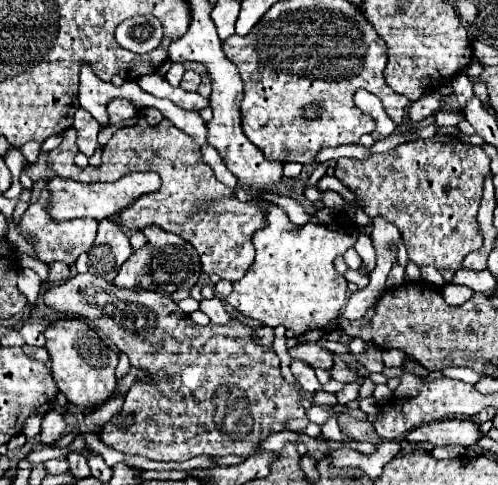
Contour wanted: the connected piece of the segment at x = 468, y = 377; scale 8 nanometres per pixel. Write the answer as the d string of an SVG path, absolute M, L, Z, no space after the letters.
M447 368L447 370L443 370L443 374L449 378L459 378L459 380L469 382L469 384L475 384L481 378L481 374L477 374L471 368Z

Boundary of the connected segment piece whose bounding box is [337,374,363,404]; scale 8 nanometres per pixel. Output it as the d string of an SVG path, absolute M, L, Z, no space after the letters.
M357 374L357 380L355 380L355 382L351 382L351 384L347 384L347 386L337 394L339 404L349 404L349 402L357 400L357 398L359 398L361 382L363 382L363 376L361 376L361 374Z

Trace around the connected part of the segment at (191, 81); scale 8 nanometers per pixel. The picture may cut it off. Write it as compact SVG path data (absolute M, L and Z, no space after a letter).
M187 70L187 72L183 74L181 88L183 88L183 90L187 90L187 92L197 92L197 88L199 88L199 80L201 80L201 76L199 76L197 72Z

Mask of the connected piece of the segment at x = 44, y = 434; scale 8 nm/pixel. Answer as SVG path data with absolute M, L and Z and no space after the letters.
M49 410L45 416L43 416L43 424L41 424L41 442L45 446L53 446L65 432L65 420L63 416L57 412L57 410Z

